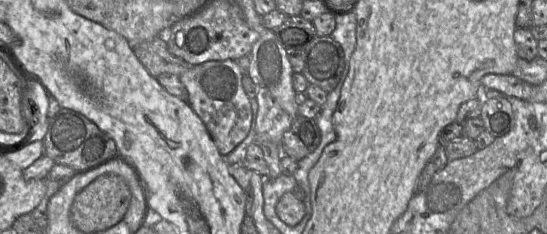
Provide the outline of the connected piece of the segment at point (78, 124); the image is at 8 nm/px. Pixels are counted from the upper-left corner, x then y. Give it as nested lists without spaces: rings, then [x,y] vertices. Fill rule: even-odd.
[[[61,108],[55,116],[49,118],[43,143],[44,155],[51,158],[55,164],[73,168],[73,175],[93,171],[119,156],[115,141],[107,133],[83,114],[67,108]]]

